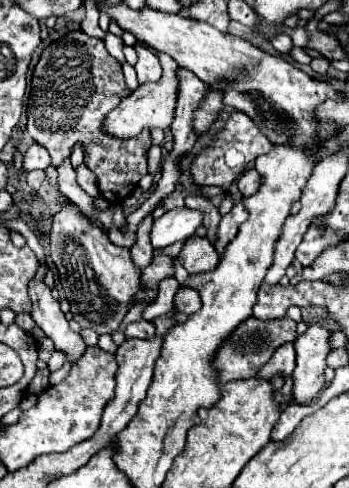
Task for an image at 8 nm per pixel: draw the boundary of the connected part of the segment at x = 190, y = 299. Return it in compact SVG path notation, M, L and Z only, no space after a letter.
M178 288L176 296L174 296L174 306L178 312L182 314L192 314L200 308L200 296L196 294L196 290L192 288Z

